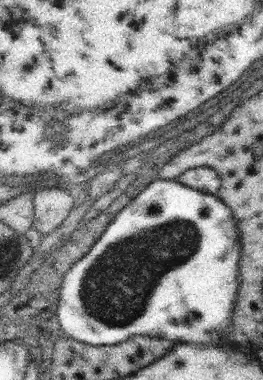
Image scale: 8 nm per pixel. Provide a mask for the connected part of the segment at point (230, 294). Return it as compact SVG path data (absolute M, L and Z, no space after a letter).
M153 180L149 182L127 206L123 206L115 218L109 222L109 226L105 228L105 232L101 234L101 238L91 246L91 250L77 260L67 274L63 276L61 288L59 288L59 304L57 304L57 320L61 326L61 332L65 336L71 336L79 342L91 344L91 346L115 346L127 338L131 338L133 334L149 334L149 336L163 336L171 342L223 342L223 344L231 344L225 338L217 336L221 334L221 330L231 326L231 310L233 310L233 302L237 296L237 282L239 282L239 232L233 220L231 210L221 202L221 198L213 196L213 194L205 194L201 190L191 190L189 186L179 184L177 180Z

